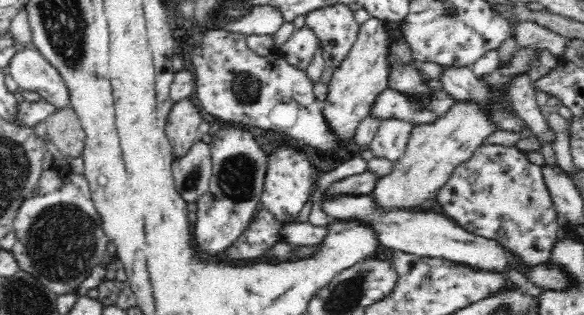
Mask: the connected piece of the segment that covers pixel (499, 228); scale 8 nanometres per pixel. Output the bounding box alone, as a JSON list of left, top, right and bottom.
[436,145,561,264]

